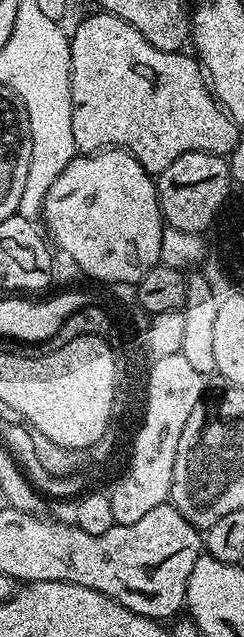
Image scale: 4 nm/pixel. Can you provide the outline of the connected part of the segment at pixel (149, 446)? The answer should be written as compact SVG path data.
M182 352L159 360L150 383L149 416L145 428L138 438L137 452L132 455L127 474L118 477L114 490L108 496L112 503L115 525L131 525L136 519L144 519L148 511L167 504L172 487L172 463L176 463L176 447L180 443L180 431L188 423L188 415L203 400L202 381L204 375L184 359Z

